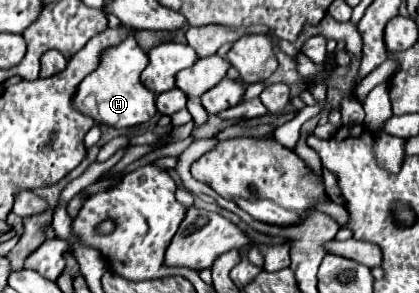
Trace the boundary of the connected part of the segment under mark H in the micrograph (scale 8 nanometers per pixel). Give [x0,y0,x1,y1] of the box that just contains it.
[71,30,157,128]

